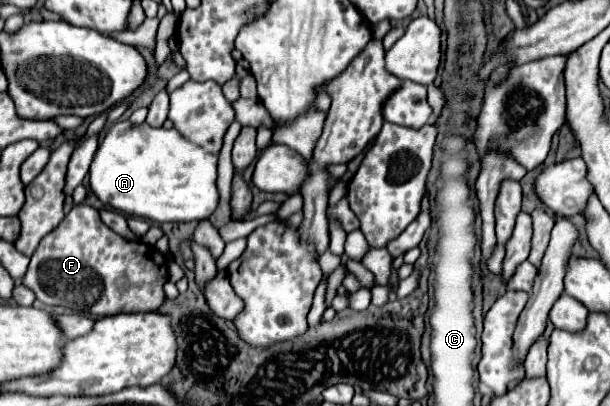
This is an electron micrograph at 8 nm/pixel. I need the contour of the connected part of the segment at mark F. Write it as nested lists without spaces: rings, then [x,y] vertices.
[[[76,204],[66,218],[60,222],[52,234],[44,236],[38,250],[34,252],[24,284],[36,294],[40,302],[46,306],[62,306],[76,312],[86,312],[90,308],[92,316],[112,316],[120,312],[152,312],[158,310],[158,306],[166,300],[164,296],[164,282],[168,280],[168,268],[166,268],[166,256],[158,252],[156,262],[156,250],[140,240],[124,240],[116,232],[112,232],[102,220],[100,212],[88,204]]]

